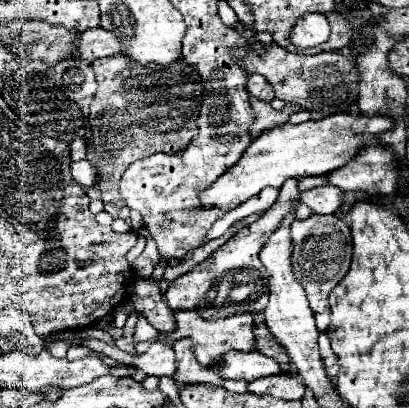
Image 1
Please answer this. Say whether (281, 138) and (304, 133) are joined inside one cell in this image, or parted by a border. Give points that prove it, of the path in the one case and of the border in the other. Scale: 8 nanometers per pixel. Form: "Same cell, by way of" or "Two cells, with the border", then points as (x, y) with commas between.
Same cell, by way of (293, 134)

